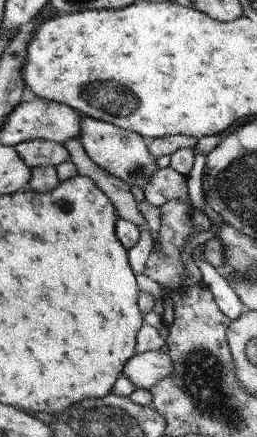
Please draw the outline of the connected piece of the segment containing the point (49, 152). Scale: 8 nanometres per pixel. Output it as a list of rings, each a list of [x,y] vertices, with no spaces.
[[[28,140],[16,146],[17,152],[31,169],[38,166],[57,166],[69,159],[69,150],[61,143]]]

